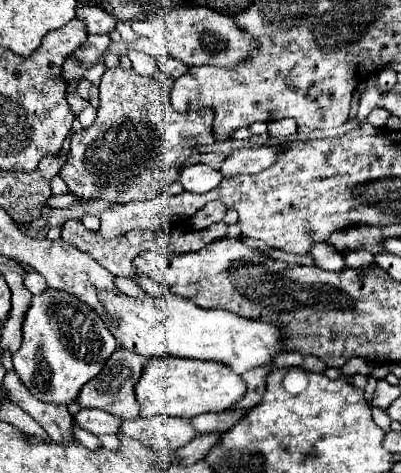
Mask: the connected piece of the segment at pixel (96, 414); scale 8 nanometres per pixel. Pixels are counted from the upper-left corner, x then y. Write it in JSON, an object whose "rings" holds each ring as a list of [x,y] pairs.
{"rings":[[[81,409],[73,415],[73,425],[81,427],[85,431],[91,431],[95,435],[103,433],[117,433],[121,419],[115,415],[105,413],[103,409]]]}

